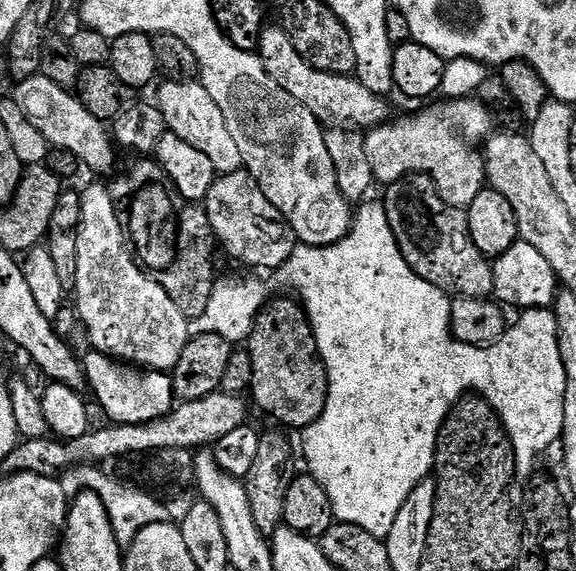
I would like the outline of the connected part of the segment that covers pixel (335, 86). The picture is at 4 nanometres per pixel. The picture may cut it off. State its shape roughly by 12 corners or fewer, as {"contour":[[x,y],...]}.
{"contour":[[281,25],[256,52],[284,93],[323,125],[379,127],[387,100],[353,74],[304,61]]}

